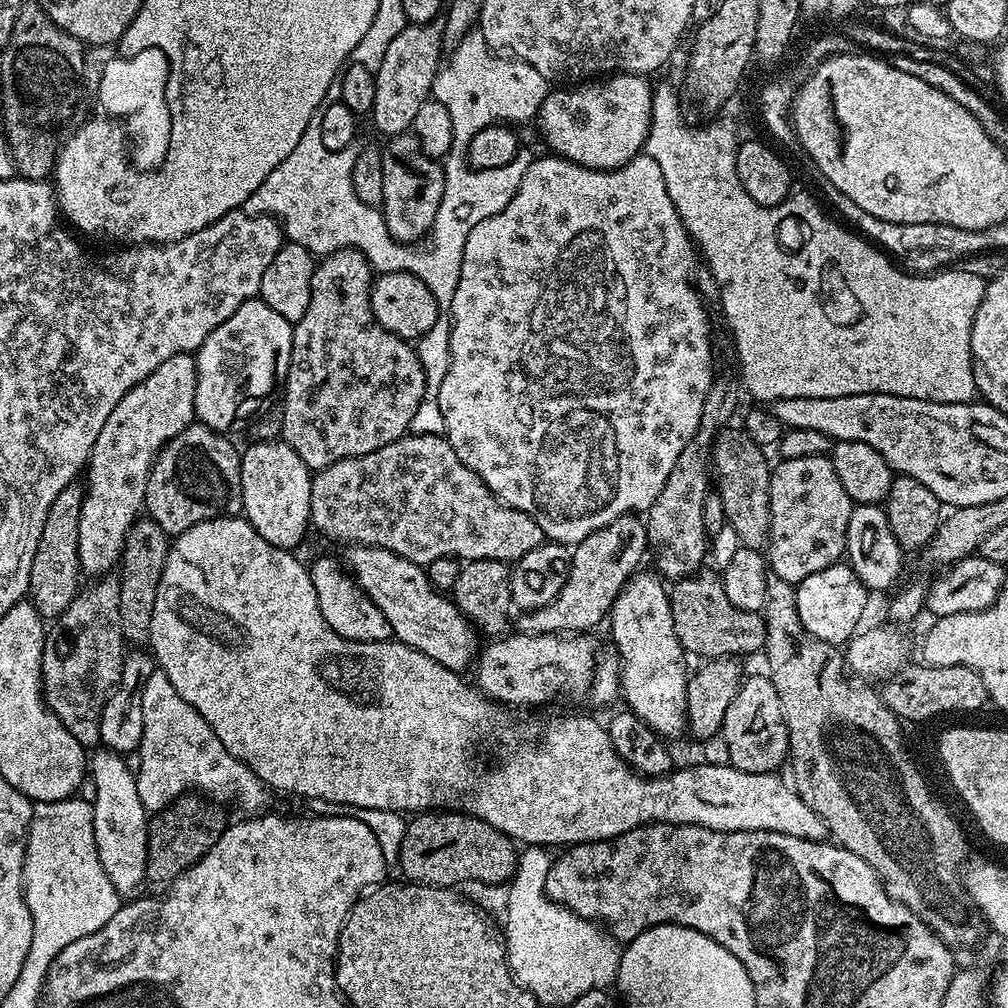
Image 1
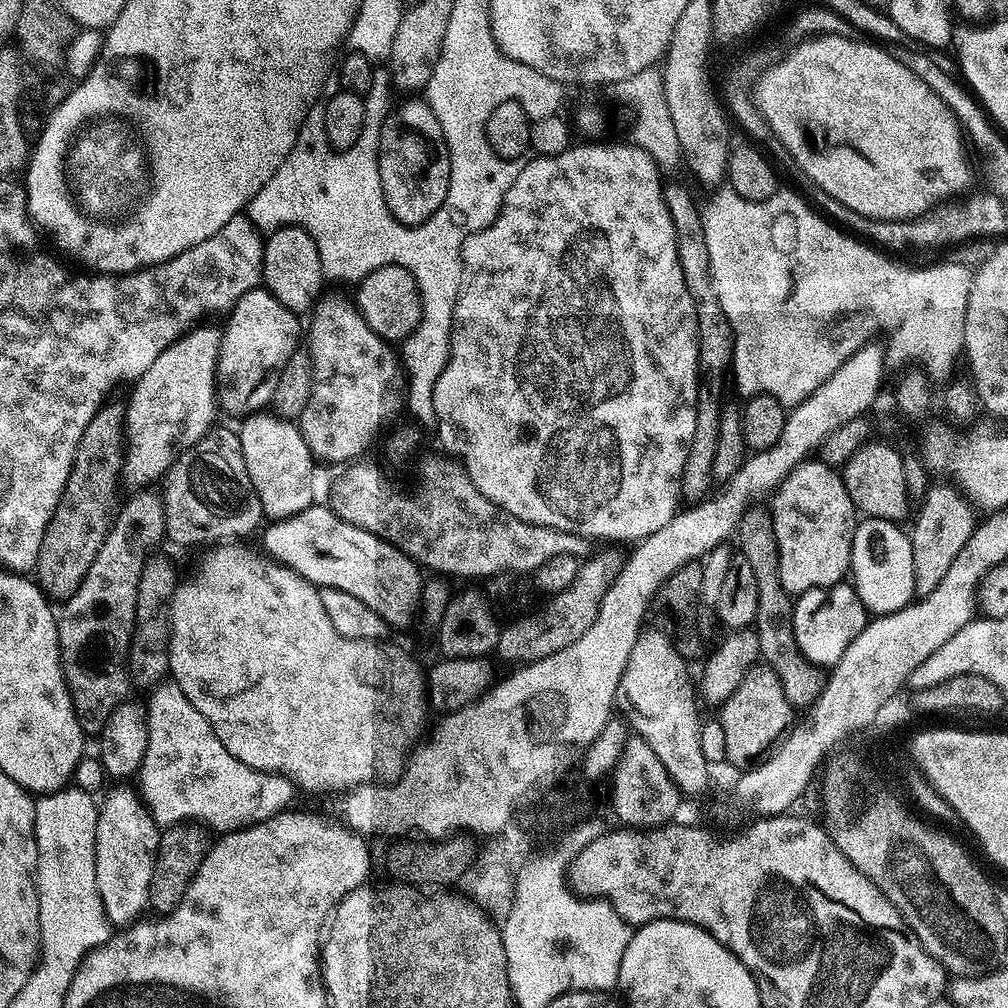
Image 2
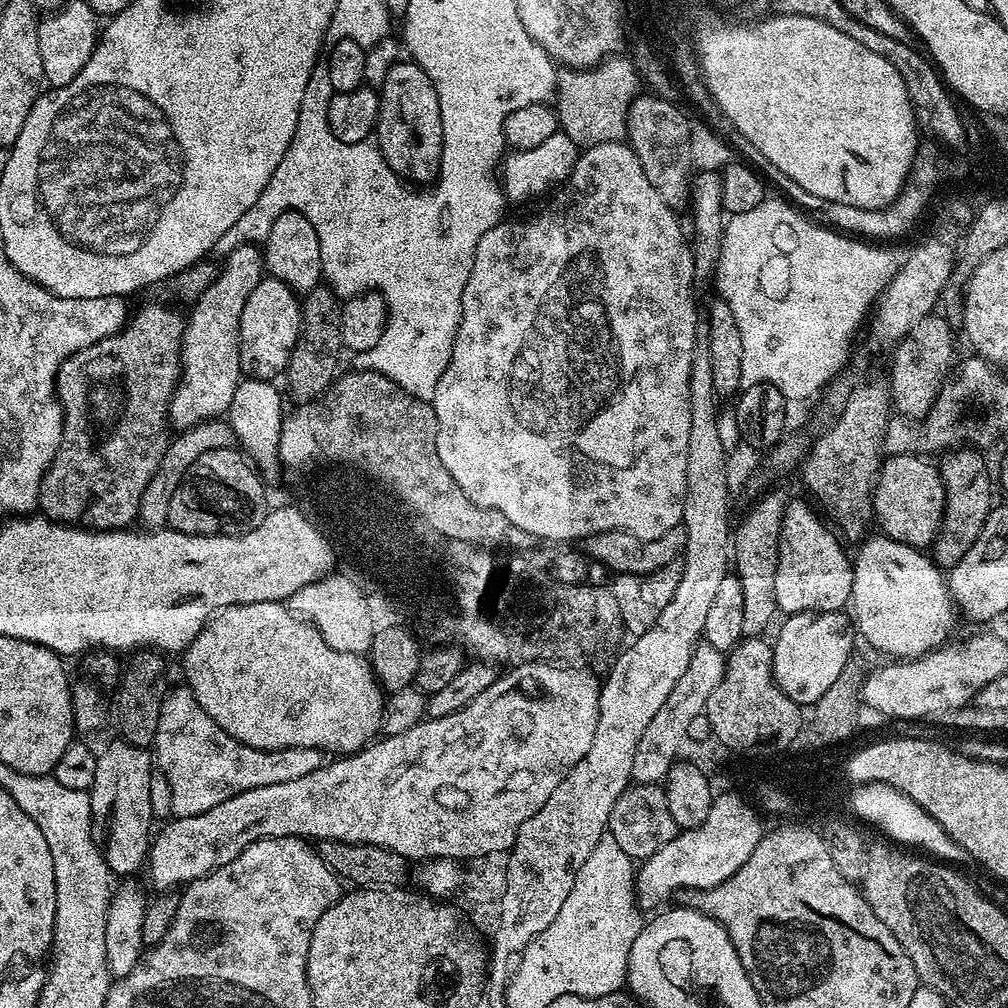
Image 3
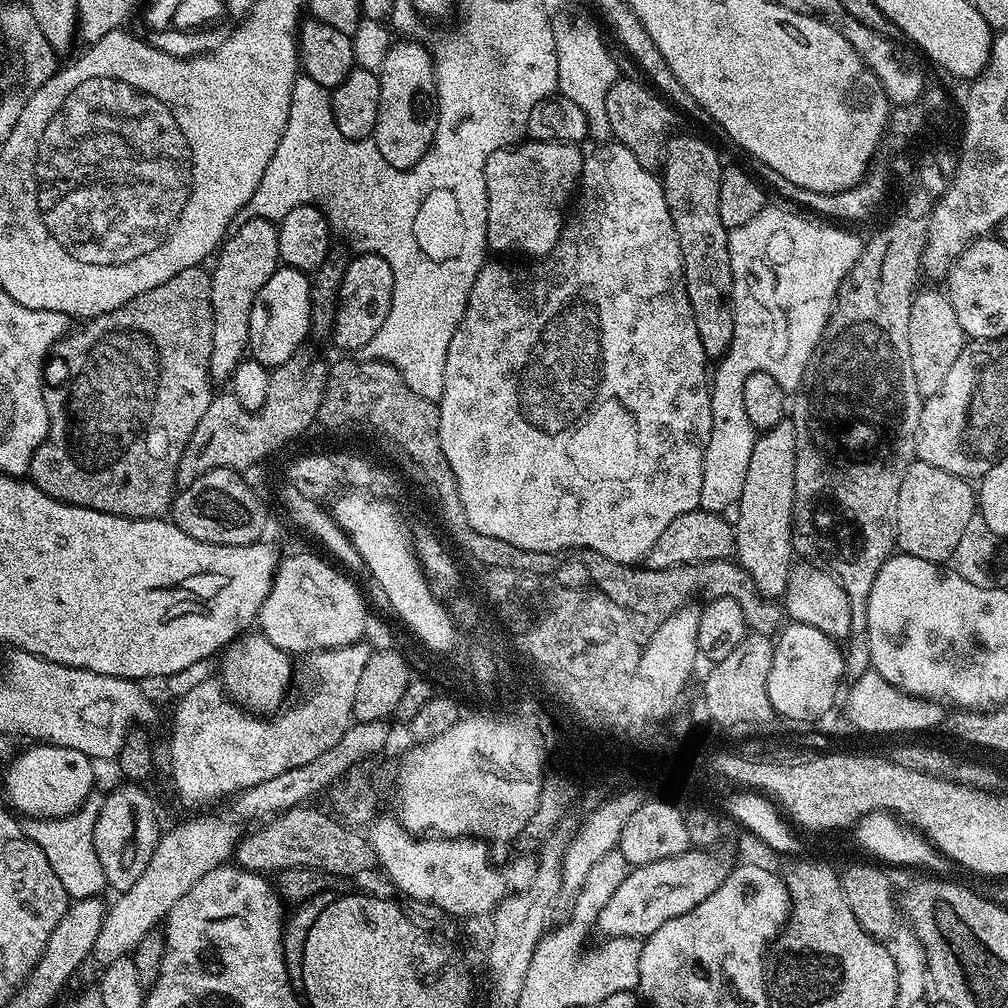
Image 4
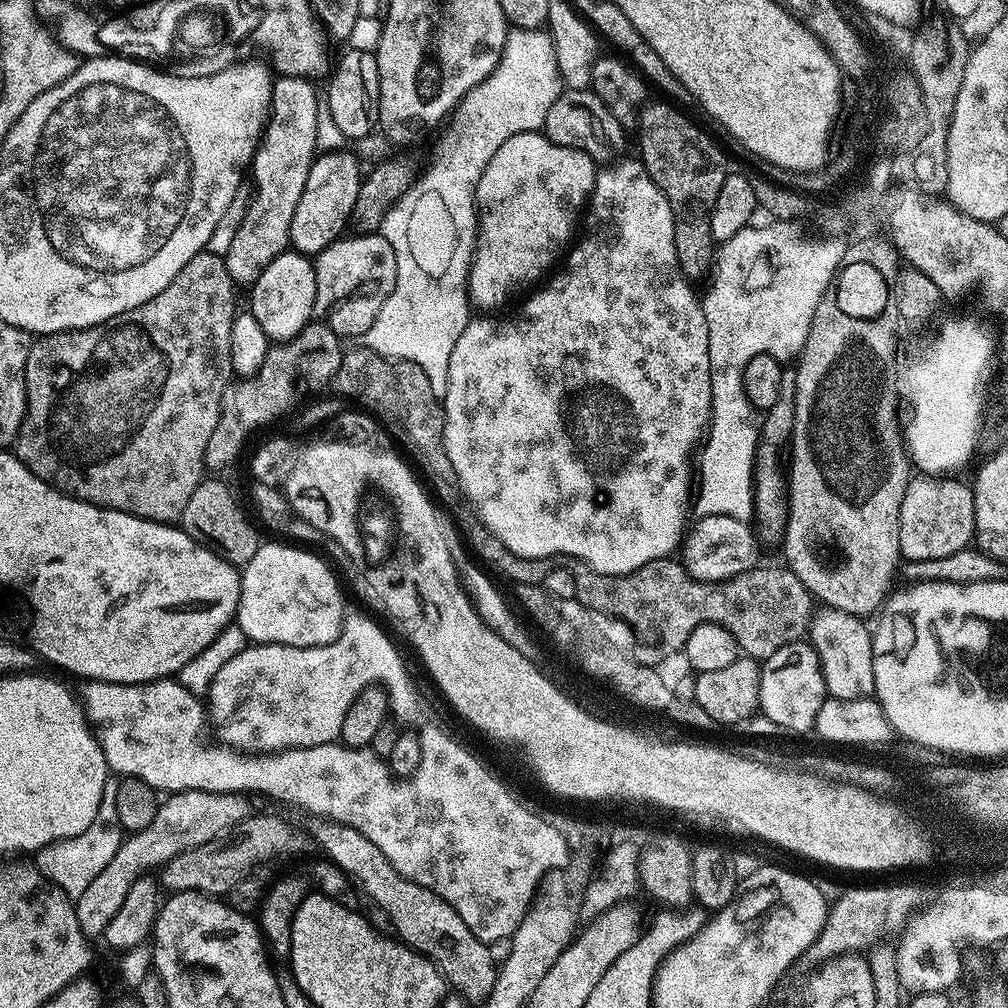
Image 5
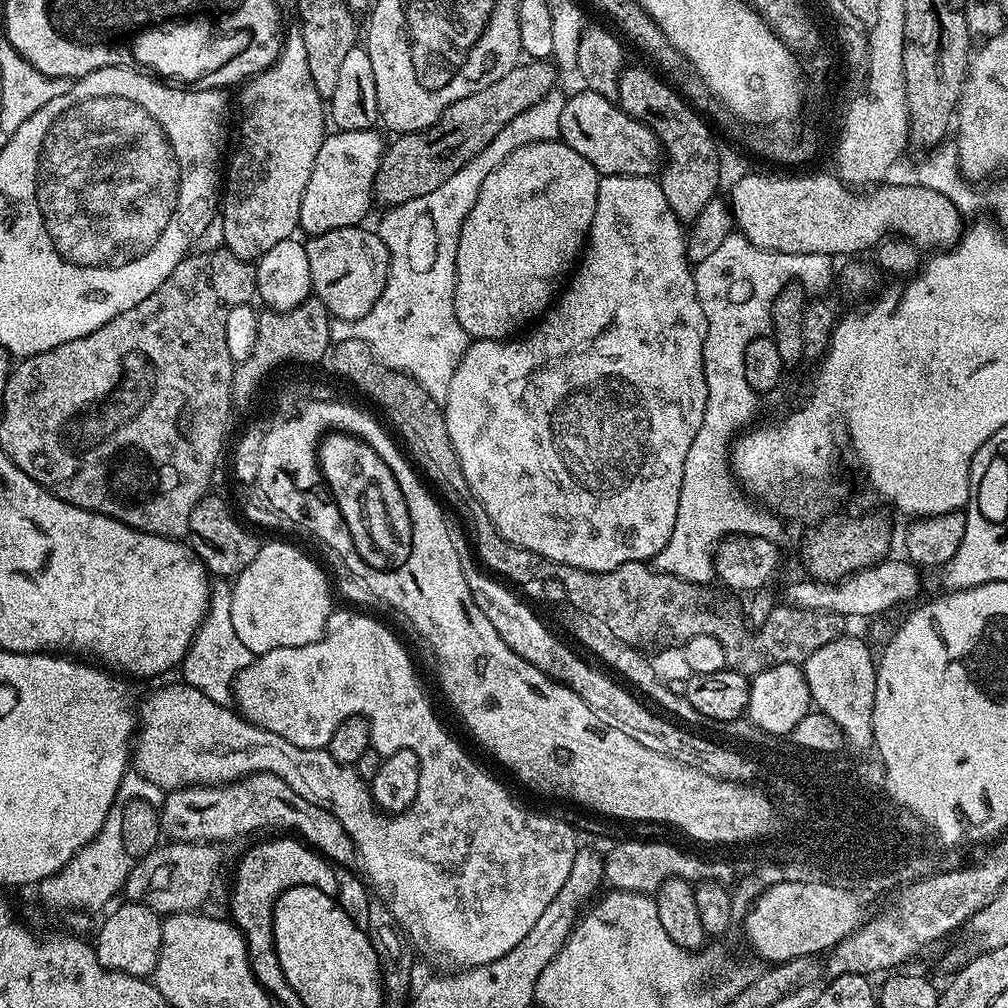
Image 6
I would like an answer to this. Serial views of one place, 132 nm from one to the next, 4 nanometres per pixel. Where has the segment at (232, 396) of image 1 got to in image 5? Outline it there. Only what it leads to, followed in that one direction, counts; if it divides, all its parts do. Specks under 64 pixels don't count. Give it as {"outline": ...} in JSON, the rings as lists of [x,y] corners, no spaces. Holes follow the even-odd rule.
{"outline":[[[283,252],[250,286],[252,305],[250,311],[262,330],[266,330],[269,341],[289,342],[310,323],[314,316],[316,301],[316,266],[302,252]]]}

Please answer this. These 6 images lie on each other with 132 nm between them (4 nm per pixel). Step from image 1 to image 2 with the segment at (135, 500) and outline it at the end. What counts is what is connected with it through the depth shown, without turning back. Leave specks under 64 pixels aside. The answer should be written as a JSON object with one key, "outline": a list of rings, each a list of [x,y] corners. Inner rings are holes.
{"outline":[[[201,322],[195,328],[191,328],[189,332],[185,332],[183,336],[179,336],[170,346],[166,346],[166,350],[162,350],[162,354],[158,354],[158,358],[154,358],[154,363],[151,364],[150,370],[146,370],[146,374],[142,374],[131,387],[132,398],[126,402],[126,457],[124,459],[123,475],[128,476],[136,483],[136,486],[150,486],[154,484],[154,480],[160,476],[163,477],[168,469],[172,467],[182,453],[190,446],[194,446],[203,436],[211,430],[217,423],[216,412],[218,413],[218,387],[217,387],[217,374],[216,363],[218,362],[220,354],[220,338],[222,335],[221,329],[216,328],[209,322]]]}

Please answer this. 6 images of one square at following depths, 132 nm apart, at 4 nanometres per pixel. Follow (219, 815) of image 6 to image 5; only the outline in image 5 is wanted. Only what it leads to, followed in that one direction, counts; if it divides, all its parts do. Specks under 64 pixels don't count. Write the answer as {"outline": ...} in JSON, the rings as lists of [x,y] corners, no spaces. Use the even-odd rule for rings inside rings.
{"outline":[[[323,818],[317,819],[313,828],[310,828],[310,835],[318,848],[325,852],[323,854],[329,861],[336,864],[349,878],[358,885],[359,891],[372,899],[371,903],[375,907],[386,910],[388,915],[388,924],[391,931],[409,948],[417,951],[422,956],[428,957],[436,969],[444,975],[445,985],[449,989],[452,988],[457,997],[469,1000],[476,1006],[483,1005],[488,999],[490,990],[494,990],[494,978],[498,971],[498,960],[492,957],[492,952],[485,941],[479,940],[472,931],[470,926],[466,926],[466,922],[462,922],[462,918],[458,918],[458,914],[445,900],[438,898],[438,894],[434,894],[434,890],[430,890],[426,886],[418,886],[418,882],[414,882],[410,878],[406,878],[398,871],[390,862],[390,858],[386,858],[386,854],[382,854],[382,850],[378,850],[378,846],[374,846],[374,842],[370,842],[370,838],[366,838],[366,834],[358,834],[358,830],[354,830],[345,824],[335,824],[333,820]]]}

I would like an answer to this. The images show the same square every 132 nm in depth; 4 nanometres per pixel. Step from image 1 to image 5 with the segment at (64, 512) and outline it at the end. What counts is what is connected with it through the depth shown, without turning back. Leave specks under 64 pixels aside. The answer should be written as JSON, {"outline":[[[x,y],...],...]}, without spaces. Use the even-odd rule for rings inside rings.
{"outline":[[[203,251],[194,254],[194,258],[190,258],[190,262],[186,262],[186,266],[182,266],[182,270],[178,270],[178,278],[174,278],[174,282],[170,282],[170,286],[166,286],[166,290],[162,290],[162,294],[154,294],[154,298],[150,298],[150,302],[142,302],[142,306],[134,306],[134,310],[126,310],[122,314],[118,314],[114,318],[110,318],[101,324],[95,324],[89,328],[75,328],[69,332],[49,332],[43,338],[31,345],[28,349],[28,358],[26,362],[26,370],[24,377],[26,378],[26,392],[28,394],[28,410],[24,415],[24,422],[20,427],[20,432],[16,436],[14,445],[14,454],[27,466],[34,475],[42,478],[42,482],[46,482],[54,490],[58,490],[67,496],[73,496],[75,500],[81,500],[87,504],[93,504],[99,508],[109,508],[110,510],[118,510],[125,512],[131,516],[137,516],[143,520],[153,520],[159,524],[172,524],[179,521],[180,515],[186,510],[186,502],[190,502],[190,494],[194,494],[194,490],[199,486],[200,481],[205,479],[206,469],[204,467],[204,455],[206,454],[206,442],[210,442],[210,434],[214,434],[214,426],[218,426],[218,414],[220,413],[220,403],[222,402],[222,394],[228,389],[230,381],[233,379],[234,373],[232,363],[230,362],[230,326],[232,319],[236,317],[238,305],[236,305],[237,285],[233,284],[230,274],[226,270],[226,262],[223,256],[215,256],[213,252]]]}

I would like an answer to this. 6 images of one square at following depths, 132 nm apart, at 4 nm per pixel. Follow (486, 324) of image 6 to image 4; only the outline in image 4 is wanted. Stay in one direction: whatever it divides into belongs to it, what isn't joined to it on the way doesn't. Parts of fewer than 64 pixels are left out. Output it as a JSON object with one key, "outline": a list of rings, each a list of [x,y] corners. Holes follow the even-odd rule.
{"outline":[[[525,139],[501,151],[498,156],[500,169],[490,184],[491,196],[488,201],[488,248],[496,252],[521,252],[528,258],[543,258],[558,242],[564,229],[566,212],[574,193],[577,191],[585,153],[579,152],[572,142],[542,142]]]}

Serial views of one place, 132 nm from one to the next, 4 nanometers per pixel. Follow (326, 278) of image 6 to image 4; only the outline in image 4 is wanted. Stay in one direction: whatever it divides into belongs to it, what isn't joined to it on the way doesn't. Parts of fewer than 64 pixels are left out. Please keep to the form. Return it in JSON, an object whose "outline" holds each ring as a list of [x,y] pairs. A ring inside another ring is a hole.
{"outline":[[[364,252],[356,254],[348,261],[348,269],[342,278],[342,286],[340,287],[340,303],[336,306],[336,320],[332,323],[330,340],[333,340],[340,348],[345,348],[345,353],[359,353],[362,346],[366,346],[366,342],[370,342],[370,338],[374,338],[374,334],[378,334],[378,330],[382,330],[382,322],[386,322],[386,314],[390,314],[390,302],[394,298],[394,274],[390,270],[390,262],[386,262],[386,258],[376,256],[372,252]]]}

